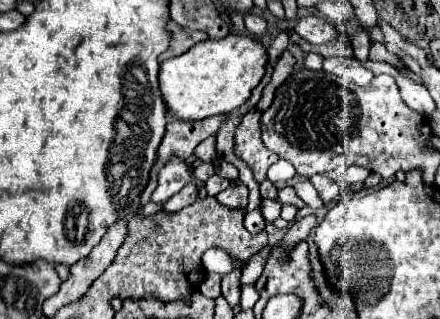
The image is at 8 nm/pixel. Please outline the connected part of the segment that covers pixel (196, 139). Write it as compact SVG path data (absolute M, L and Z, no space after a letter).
M218 115L218 117L210 117L210 119L202 119L202 123L178 123L178 121L172 121L168 123L166 127L166 135L162 139L162 145L158 149L158 161L150 173L150 183L148 187L144 189L142 197L140 197L140 203L146 205L150 201L150 193L154 191L156 187L156 175L160 171L160 167L172 157L172 155L178 155L182 159L188 159L196 145L200 145L204 139L208 139L210 135L216 135L216 131L220 129L224 121L224 115Z

